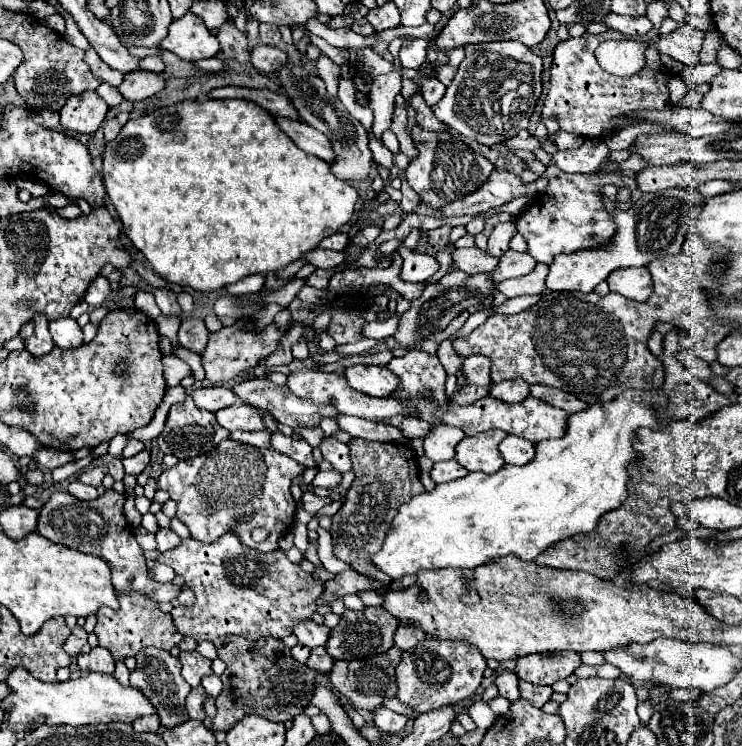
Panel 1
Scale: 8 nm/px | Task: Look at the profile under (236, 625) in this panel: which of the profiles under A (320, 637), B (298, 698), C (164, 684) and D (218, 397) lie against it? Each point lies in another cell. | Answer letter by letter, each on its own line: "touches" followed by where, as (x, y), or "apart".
A: touches (297, 623)
B: touches (247, 639)
C: apart
D: apart

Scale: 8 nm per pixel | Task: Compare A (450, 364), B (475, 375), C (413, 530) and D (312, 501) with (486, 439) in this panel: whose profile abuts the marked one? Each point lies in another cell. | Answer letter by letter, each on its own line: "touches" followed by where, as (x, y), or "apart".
A: apart
B: apart
C: touches (486, 472)
D: apart

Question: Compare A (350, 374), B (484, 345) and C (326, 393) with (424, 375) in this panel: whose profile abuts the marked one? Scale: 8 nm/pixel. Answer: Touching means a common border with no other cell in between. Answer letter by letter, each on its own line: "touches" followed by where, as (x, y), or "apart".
A: touches (397, 378)
B: apart
C: touches (398, 399)

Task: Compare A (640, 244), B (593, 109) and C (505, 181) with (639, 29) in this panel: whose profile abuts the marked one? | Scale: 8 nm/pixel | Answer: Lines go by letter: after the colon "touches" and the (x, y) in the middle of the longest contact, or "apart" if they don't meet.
A: apart
B: touches (618, 31)
C: apart

